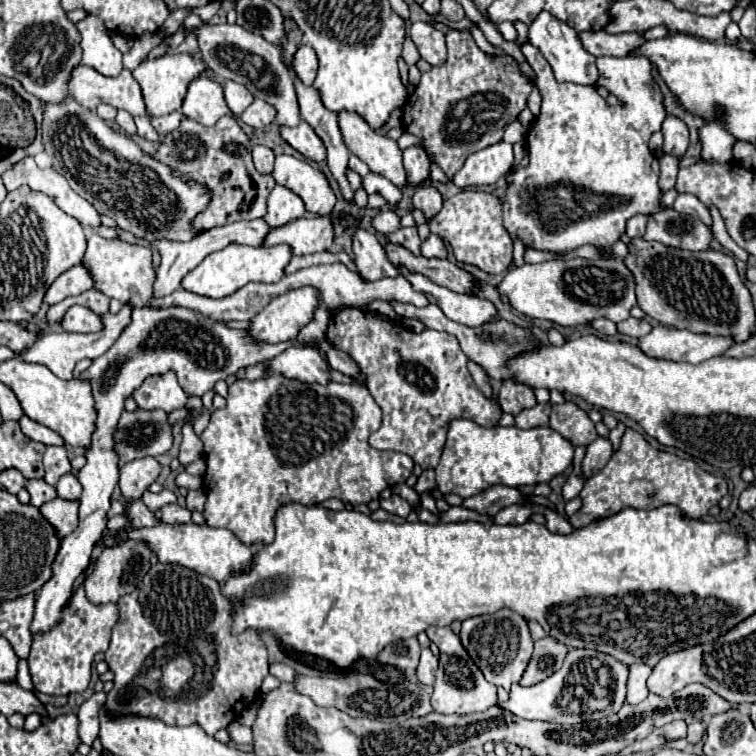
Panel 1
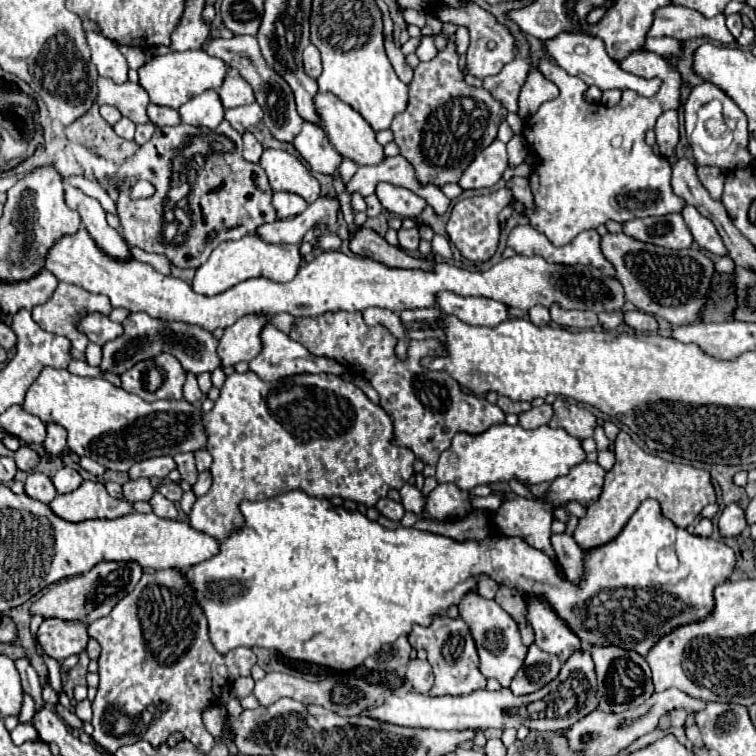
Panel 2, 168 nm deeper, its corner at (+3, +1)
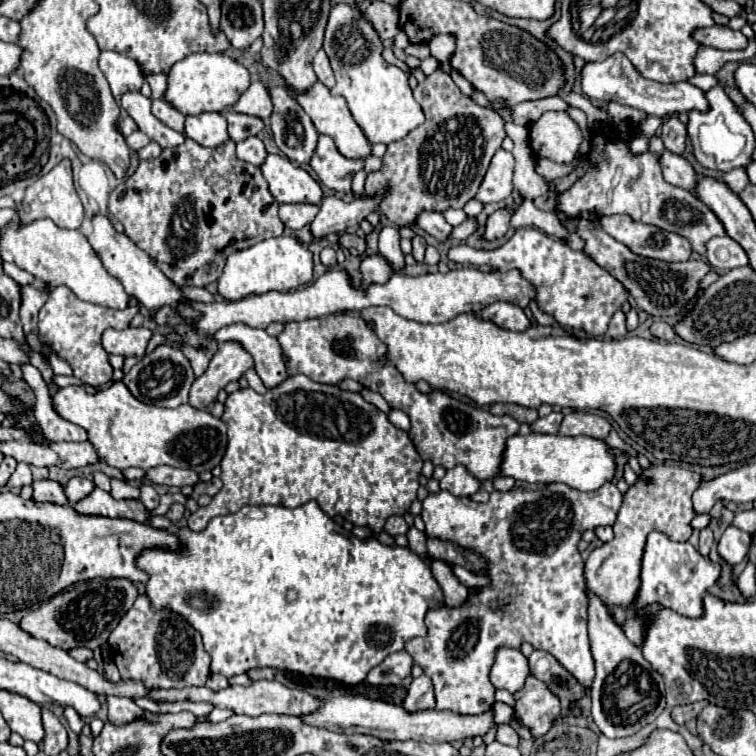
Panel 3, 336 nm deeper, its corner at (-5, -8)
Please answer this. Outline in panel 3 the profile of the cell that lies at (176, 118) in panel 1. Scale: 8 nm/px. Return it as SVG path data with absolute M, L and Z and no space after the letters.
M152 99L152 115L176 131L184 131L184 115L172 107L166 99Z

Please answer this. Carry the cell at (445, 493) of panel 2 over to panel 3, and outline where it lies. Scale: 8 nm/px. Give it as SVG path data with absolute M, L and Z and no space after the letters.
M550 483L550 485L546 485L544 489L538 489L538 491L532 491L532 489L524 491L520 487L514 487L512 491L506 491L506 493L492 491L490 499L486 503L476 503L470 497L454 497L448 491L440 491L440 493L430 493L422 501L422 519L426 523L426 535L428 537L438 537L438 539L452 541L452 543L468 549L468 551L478 553L486 561L484 569L478 575L490 577L490 585L488 587L474 587L474 589L470 589L466 601L460 607L442 605L438 609L430 609L426 613L426 619L424 619L424 623L428 627L428 635L425 637L415 637L408 641L406 647L404 647L412 655L414 665L420 665L424 669L424 675L428 675L432 679L434 695L436 695L436 709L438 711L452 711L452 713L458 713L458 715L480 715L480 713L490 711L492 703L495 702L496 689L490 682L490 679L488 679L488 673L490 673L490 667L494 663L496 651L498 651L498 647L520 649L522 643L530 643L534 649L544 649L544 651L552 653L580 683L586 683L586 687L590 687L590 683L594 679L594 659L592 659L592 653L590 653L590 639L588 639L588 625L586 625L586 619L588 619L588 597L586 597L586 583L584 583L584 575L582 575L582 571L584 571L584 559L582 559L582 555L578 551L578 541L582 539L582 531L586 531L586 529L594 531L600 525L610 525L612 527L614 521L616 521L620 503L622 503L622 493L618 491L618 487L614 483L606 483L602 489L590 491L590 493L584 493L584 491L578 491L578 489L570 489L564 483Z

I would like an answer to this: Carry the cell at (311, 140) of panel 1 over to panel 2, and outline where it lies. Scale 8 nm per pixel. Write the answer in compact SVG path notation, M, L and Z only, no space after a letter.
M304 122L300 134L292 140L292 144L314 172L332 176L342 162L342 156L334 150L318 124Z

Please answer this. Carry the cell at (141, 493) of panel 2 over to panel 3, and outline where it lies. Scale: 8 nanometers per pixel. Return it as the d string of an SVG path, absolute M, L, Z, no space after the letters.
M110 479L110 485L112 485L112 489L110 489L110 495L114 497L114 499L138 499L140 495L138 495L138 487L136 485L132 485L132 483L128 483L128 481L120 481L120 479Z

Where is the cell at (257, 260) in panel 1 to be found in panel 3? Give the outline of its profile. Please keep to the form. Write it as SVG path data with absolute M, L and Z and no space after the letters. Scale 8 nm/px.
M280 235L266 239L248 249L236 251L226 261L224 273L218 279L218 291L228 301L240 301L250 295L264 295L268 291L292 291L312 281L314 263L312 253L298 241L296 235Z

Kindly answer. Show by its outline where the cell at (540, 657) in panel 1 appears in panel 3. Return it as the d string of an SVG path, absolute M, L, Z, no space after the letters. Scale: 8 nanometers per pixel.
M532 675L526 679L524 687L514 693L514 709L520 723L532 733L534 739L546 735L560 717L560 701L538 683Z

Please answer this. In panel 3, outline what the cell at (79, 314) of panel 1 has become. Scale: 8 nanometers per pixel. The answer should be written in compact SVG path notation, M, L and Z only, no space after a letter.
M128 327L122 331L108 329L102 337L102 345L112 355L122 357L142 357L146 353L152 331L146 327Z

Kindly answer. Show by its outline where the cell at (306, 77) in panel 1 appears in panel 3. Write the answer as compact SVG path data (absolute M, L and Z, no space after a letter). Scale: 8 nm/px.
M320 49L316 53L316 57L314 57L314 73L316 73L318 81L322 81L328 89L334 87L334 83L336 83L334 81L334 73L332 73L332 67L330 67L330 61L328 61L324 49Z

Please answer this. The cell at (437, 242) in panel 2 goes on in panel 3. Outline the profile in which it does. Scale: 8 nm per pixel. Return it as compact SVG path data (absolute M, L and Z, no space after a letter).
M534 227L516 229L516 233L502 247L490 251L454 245L450 247L448 257L456 263L490 265L492 271L518 269L522 277L534 285L536 303L544 313L552 315L560 327L582 329L592 337L602 337L614 311L628 301L628 293L622 283L618 283L618 279L614 279L608 271L602 271L602 267L598 267L586 251L574 251L562 239L552 239Z

